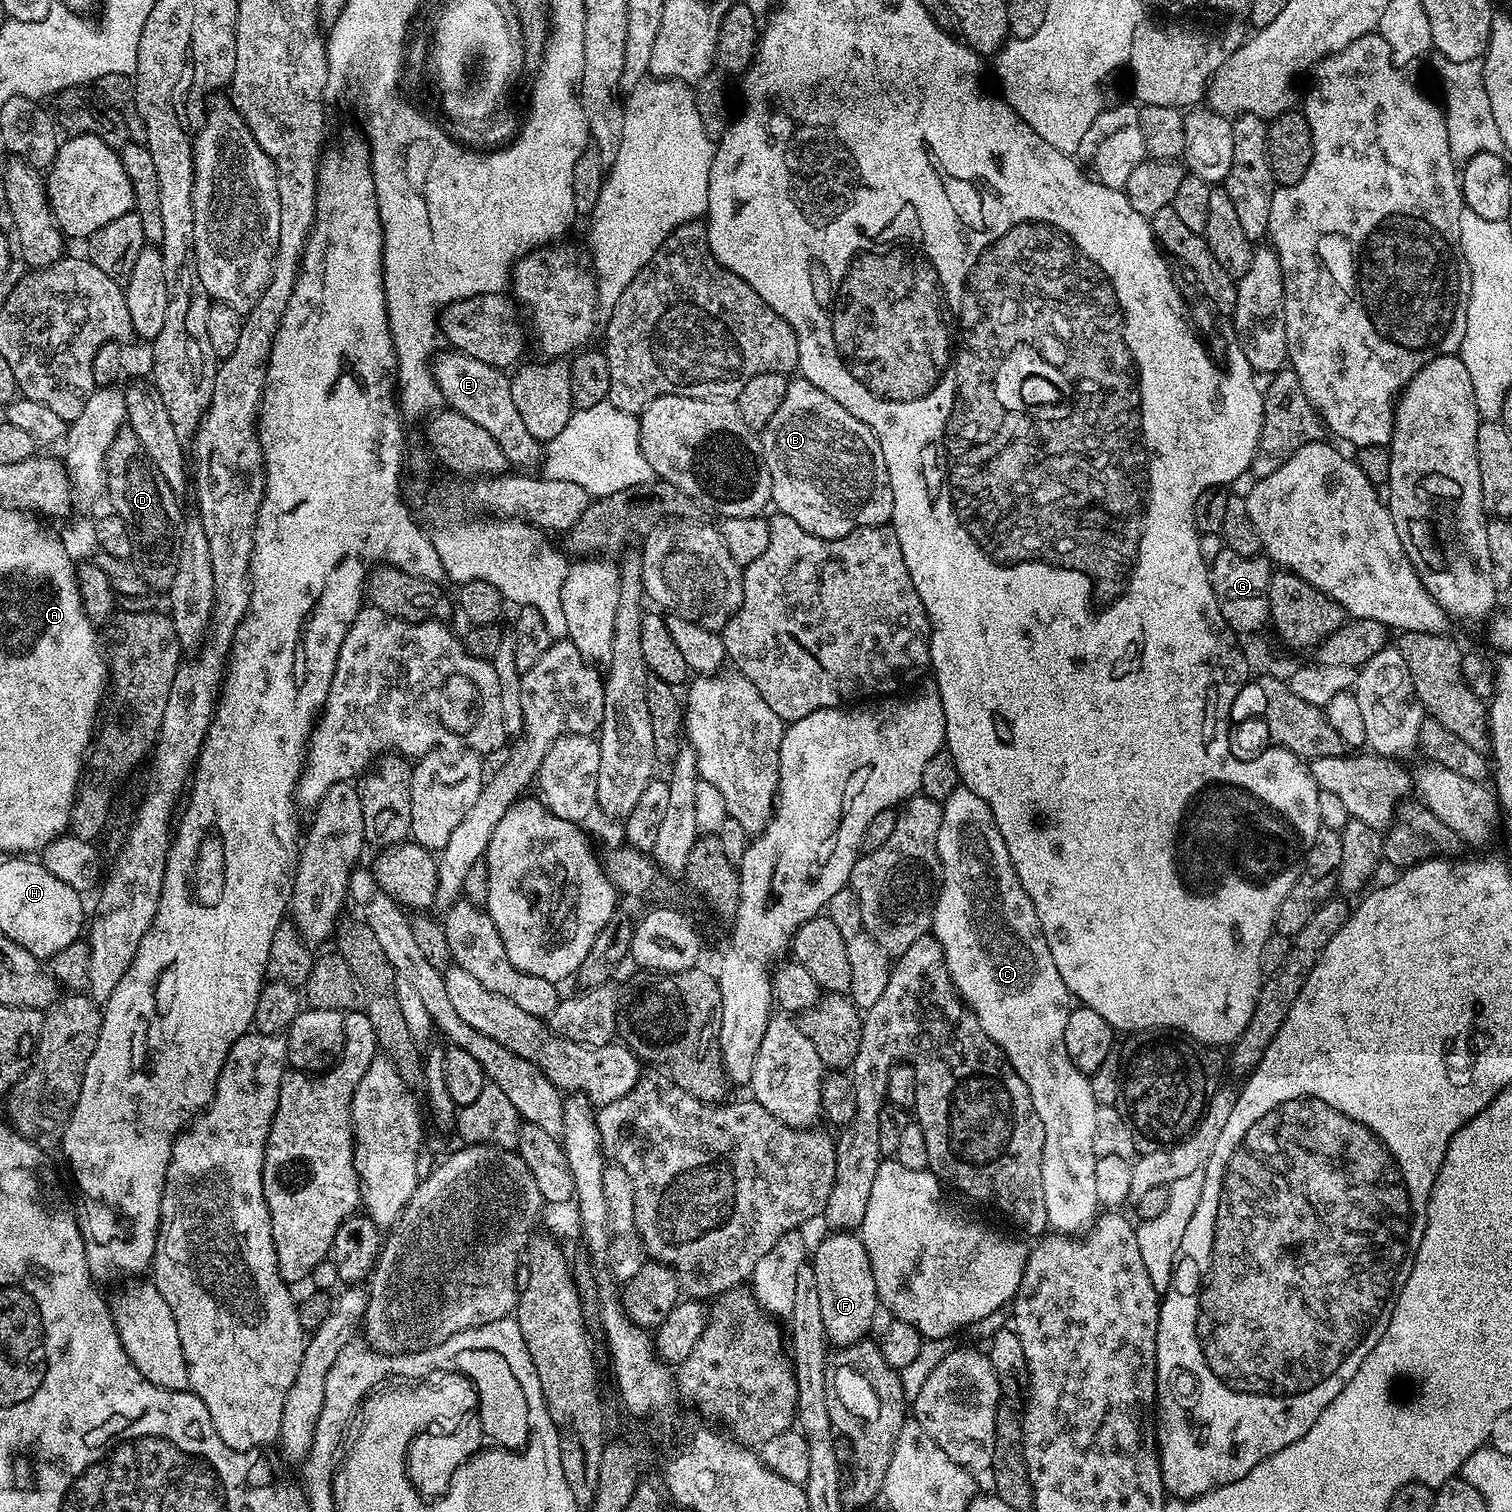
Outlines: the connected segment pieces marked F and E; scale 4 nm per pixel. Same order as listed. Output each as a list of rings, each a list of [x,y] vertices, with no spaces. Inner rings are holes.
[[[828,1234],[816,1248],[816,1257],[810,1260],[818,1278],[818,1299],[822,1305],[822,1326],[826,1326],[829,1345],[843,1350],[850,1344],[861,1343],[872,1328],[872,1319],[878,1309],[874,1286],[874,1270],[856,1234]]]
[[[448,350],[445,356],[440,354],[435,357],[434,375],[443,403],[451,411],[470,418],[470,422],[478,422],[482,430],[493,435],[498,446],[502,446],[509,465],[528,464],[535,456],[537,459],[538,441],[523,425],[522,418],[514,407],[514,398],[510,394],[509,377],[501,369],[486,366],[486,362],[478,362],[458,351]]]

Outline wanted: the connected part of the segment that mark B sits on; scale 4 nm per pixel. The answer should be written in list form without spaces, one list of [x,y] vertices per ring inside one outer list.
[[[803,378],[788,380],[778,410],[766,422],[759,433],[760,449],[764,451],[764,465],[770,470],[772,483],[771,503],[782,516],[794,518],[802,530],[824,540],[836,540],[850,534],[856,528],[875,524],[888,524],[894,510],[894,494],[890,490],[890,474],[886,470],[886,458],[882,446],[872,433],[850,410],[838,406],[830,394],[818,390],[818,386]]]

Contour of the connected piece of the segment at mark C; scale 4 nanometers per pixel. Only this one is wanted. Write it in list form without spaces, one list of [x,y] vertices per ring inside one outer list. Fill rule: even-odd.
[[[963,786],[954,790],[950,798],[942,801],[944,813],[942,814],[942,826],[938,830],[938,858],[940,859],[940,890],[936,893],[936,909],[932,911],[931,935],[942,946],[944,951],[944,961],[948,967],[948,973],[952,979],[952,986],[960,994],[960,999],[967,1004],[968,1009],[975,1014],[982,1030],[991,1040],[1001,1048],[1004,1057],[1010,1062],[1010,1066],[1026,1082],[1030,1090],[1030,1098],[1034,1102],[1034,1110],[1042,1122],[1044,1131],[1044,1153],[1042,1154],[1042,1190],[1046,1194],[1046,1214],[1048,1215],[1049,1225],[1060,1234],[1080,1234],[1085,1231],[1095,1221],[1098,1209],[1101,1207],[1098,1198],[1098,1190],[1094,1190],[1094,1166],[1098,1159],[1094,1152],[1094,1118],[1098,1107],[1094,1098],[1091,1079],[1085,1073],[1070,1062],[1070,1054],[1066,1054],[1066,1018],[1072,1013],[1074,1007],[1074,997],[1068,991],[1066,982],[1062,982],[1062,974],[1058,974],[1058,966],[1054,966],[1054,954],[1050,954],[1050,946],[1046,946],[1046,938],[1042,934],[1042,926],[1038,922],[1038,914],[1034,910],[1034,902],[1030,902],[1030,894],[1022,890],[1022,882],[1014,870],[1014,862],[1010,858],[1010,850],[1006,850],[1006,842],[998,830],[994,820],[994,814],[990,806],[978,794],[974,794]]]

